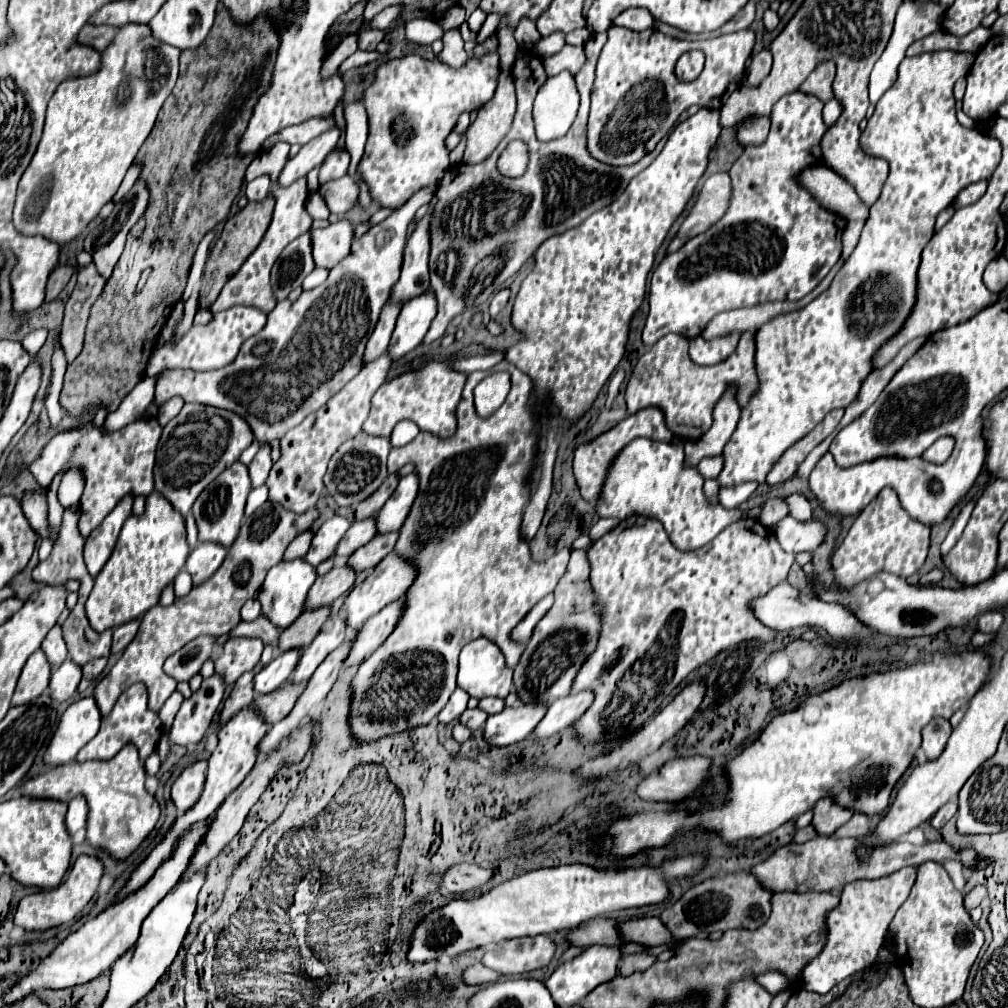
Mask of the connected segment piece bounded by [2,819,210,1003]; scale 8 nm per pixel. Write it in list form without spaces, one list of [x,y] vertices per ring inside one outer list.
[[[208,821],[204,823],[196,823],[186,835],[182,835],[182,839],[178,841],[172,857],[162,863],[158,867],[158,871],[154,873],[154,877],[142,887],[138,889],[134,895],[128,895],[128,899],[116,903],[116,905],[110,905],[108,909],[104,909],[96,919],[92,921],[86,921],[86,925],[82,925],[76,933],[68,935],[56,949],[52,955],[48,955],[40,965],[38,969],[30,971],[12,991],[8,991],[6,995],[2,995],[2,1001],[4,1003],[14,1003],[22,997],[26,997],[28,993],[34,993],[42,987],[52,987],[52,989],[64,989],[64,987],[72,987],[72,985],[80,985],[80,983],[86,983],[86,981],[92,981],[94,977],[98,977],[102,971],[110,969],[112,963],[122,957],[138,939],[138,933],[140,933],[140,925],[142,921],[146,919],[146,915],[154,909],[154,905],[158,905],[158,901],[178,883],[178,879],[182,877],[184,869],[188,867],[190,863],[190,857],[196,849],[196,845],[202,841],[204,833],[208,831]]]

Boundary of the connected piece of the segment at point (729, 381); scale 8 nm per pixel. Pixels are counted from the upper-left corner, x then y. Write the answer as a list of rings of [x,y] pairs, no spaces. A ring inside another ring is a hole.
[[[742,333],[738,349],[730,359],[718,365],[700,367],[688,355],[688,339],[682,339],[678,335],[666,335],[666,339],[660,339],[654,347],[650,347],[634,367],[634,373],[626,387],[628,413],[634,413],[650,405],[662,407],[670,431],[680,441],[700,439],[710,429],[712,411],[730,385],[736,387],[736,401],[740,407],[746,407],[752,395],[758,391],[754,347],[754,335]]]

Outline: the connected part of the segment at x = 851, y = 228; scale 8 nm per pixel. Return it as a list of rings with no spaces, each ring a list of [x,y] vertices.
[[[820,163],[820,165],[810,165],[810,167],[806,167],[806,169],[802,169],[800,171],[800,175],[798,175],[798,183],[806,189],[806,191],[810,191],[810,195],[816,199],[816,203],[822,207],[822,209],[826,209],[826,211],[830,211],[830,213],[836,213],[840,216],[843,216],[847,220],[854,220],[848,223],[848,227],[844,229],[844,241],[842,241],[842,257],[846,259],[852,251],[854,251],[854,247],[856,247],[856,243],[858,243],[858,239],[860,239],[860,231],[862,231],[862,227],[864,227],[864,223],[862,221],[866,221],[869,215],[869,207],[866,207],[862,201],[860,201],[860,197],[854,193],[854,188],[841,176],[835,173],[831,169],[827,169],[824,163]]]

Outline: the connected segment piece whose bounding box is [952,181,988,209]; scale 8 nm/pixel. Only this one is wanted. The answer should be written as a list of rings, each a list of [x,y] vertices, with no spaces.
[[[978,181],[978,183],[972,183],[972,185],[968,185],[968,187],[964,187],[958,195],[956,195],[956,199],[954,199],[954,207],[958,209],[958,207],[964,207],[964,205],[972,205],[972,203],[976,203],[982,195],[984,195],[984,191],[986,191],[986,181]]]

